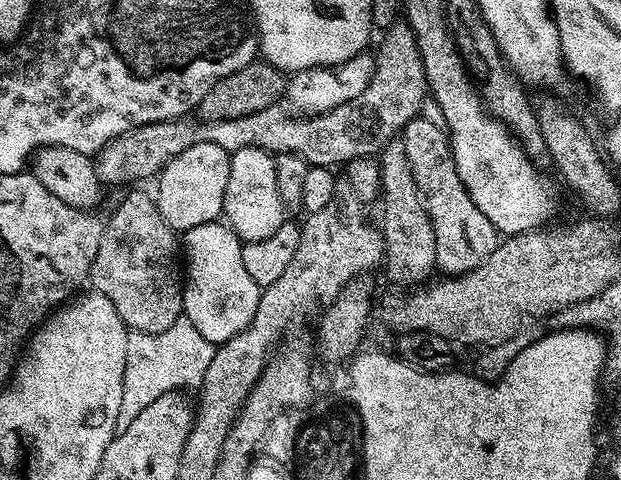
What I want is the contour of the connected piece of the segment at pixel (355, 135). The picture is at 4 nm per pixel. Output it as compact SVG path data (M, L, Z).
M399 20L381 35L382 43L376 49L376 61L374 63L374 75L368 80L368 86L356 100L348 100L348 104L340 104L340 108L329 110L327 114L315 114L313 116L291 116L281 105L264 108L264 112L256 112L252 116L236 116L236 120L216 120L215 122L203 122L190 116L175 118L173 122L157 122L156 124L144 124L135 130L124 132L116 136L104 148L98 151L94 158L94 171L99 180L107 187L126 186L138 184L141 178L153 179L161 174L167 162L171 162L180 152L188 152L196 144L216 144L227 152L233 152L240 148L260 147L269 154L278 155L284 153L298 154L303 158L308 167L328 166L341 167L352 161L353 158L369 158L377 155L387 144L395 141L405 131L406 126L413 118L419 117L422 112L422 102L428 97L428 87L424 76L424 66L420 60L420 52L416 48L416 36L412 28L404 20Z

